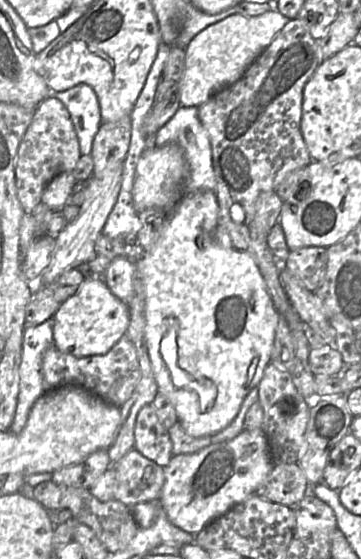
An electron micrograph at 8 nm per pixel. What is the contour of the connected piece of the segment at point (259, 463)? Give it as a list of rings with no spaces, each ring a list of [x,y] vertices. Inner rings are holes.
[[[244,429],[235,438],[211,444],[196,453],[173,455],[169,464],[164,467],[165,482],[161,491],[160,504],[168,520],[174,526],[184,532],[196,535],[210,522],[256,494],[257,489],[271,473],[273,467],[274,464],[269,455],[268,441],[263,429]],[[248,446],[253,449],[251,455],[248,455]]]

